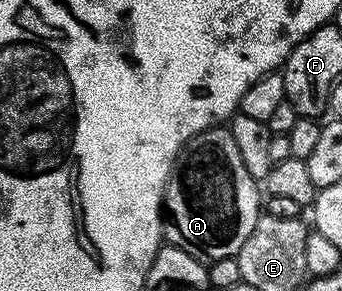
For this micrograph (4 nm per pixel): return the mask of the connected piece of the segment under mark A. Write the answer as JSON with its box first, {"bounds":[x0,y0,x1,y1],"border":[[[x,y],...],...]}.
{"bounds":[162,126,262,261],"border":[[[227,126],[208,127],[185,143],[177,153],[172,175],[164,187],[162,211],[166,216],[162,227],[163,238],[171,246],[186,249],[190,257],[201,261],[234,257],[242,249],[242,245],[246,245],[246,237],[254,233],[254,225],[262,214],[262,191],[257,180],[246,173],[246,165],[242,165],[242,157],[238,153],[238,144]]]}

